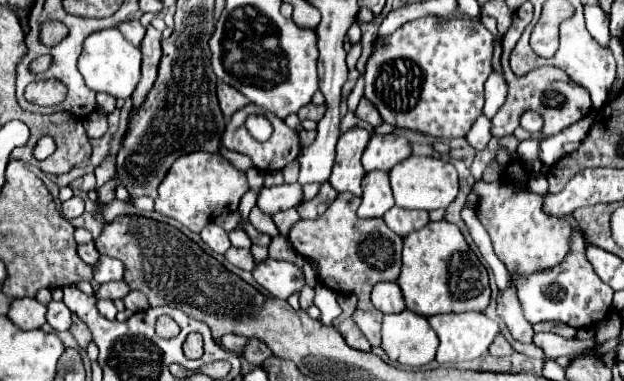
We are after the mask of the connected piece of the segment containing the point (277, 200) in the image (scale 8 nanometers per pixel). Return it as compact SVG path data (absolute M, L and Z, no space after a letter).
M295 182L295 184L263 188L257 204L265 214L275 214L275 212L299 206L301 200L303 200L303 186L299 182Z

